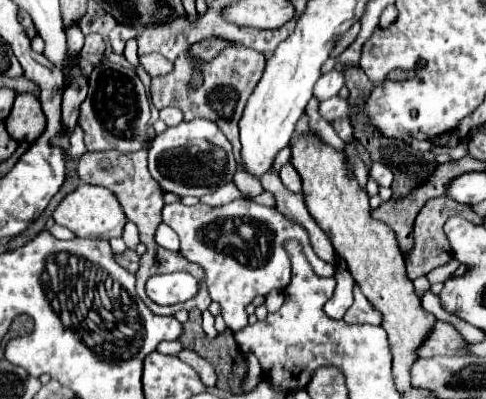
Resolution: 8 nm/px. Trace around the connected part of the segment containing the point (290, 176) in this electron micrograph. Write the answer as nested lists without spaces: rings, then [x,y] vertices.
[[[286,162],[282,168],[280,168],[280,178],[282,178],[282,182],[284,182],[284,186],[288,188],[288,190],[292,190],[292,192],[302,192],[302,184],[300,184],[300,176],[298,176],[298,170],[290,164],[290,162]]]

